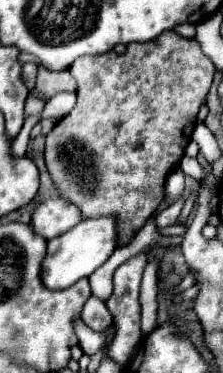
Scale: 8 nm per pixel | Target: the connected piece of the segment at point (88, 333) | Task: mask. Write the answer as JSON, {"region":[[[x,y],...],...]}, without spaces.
{"region":[[[81,317],[75,319],[73,325],[79,341],[78,344],[81,345],[83,353],[87,353],[87,355],[95,355],[99,349],[103,349],[111,341],[109,337],[115,335],[115,325],[103,329],[103,331],[93,331],[83,323]]]}

